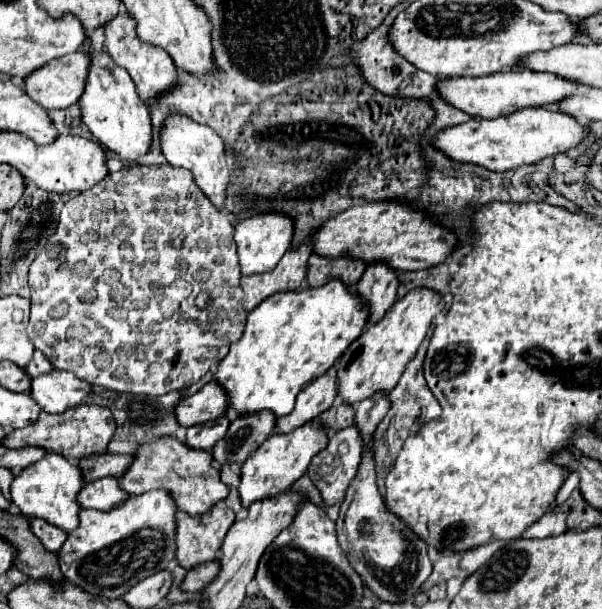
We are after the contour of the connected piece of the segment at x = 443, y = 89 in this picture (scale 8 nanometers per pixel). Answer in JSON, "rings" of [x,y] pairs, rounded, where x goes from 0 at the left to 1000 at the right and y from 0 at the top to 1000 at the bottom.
{"rings":[[[877,112],[824,118],[794,128],[744,128],[728,138],[728,148],[738,164],[754,171],[757,177],[791,190],[791,194],[827,194],[844,190],[867,177],[890,174],[920,174],[930,164],[950,158],[963,138],[957,131],[940,131],[934,125],[914,118],[887,118]]]}

